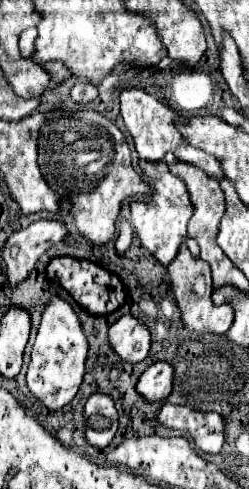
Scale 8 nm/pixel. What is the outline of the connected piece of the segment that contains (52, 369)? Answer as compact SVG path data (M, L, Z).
M52 296L42 312L42 322L32 346L32 360L28 364L28 390L36 400L40 400L48 410L60 410L78 392L84 376L84 360L88 352L88 342L78 322L74 308L60 296Z

